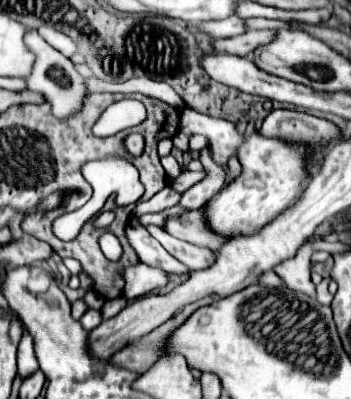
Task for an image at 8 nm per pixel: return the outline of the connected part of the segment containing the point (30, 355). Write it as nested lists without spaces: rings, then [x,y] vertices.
[[[22,324],[22,338],[20,338],[20,346],[18,346],[18,372],[22,378],[26,378],[32,374],[32,370],[38,370],[38,362],[36,362],[36,354],[34,354],[34,342],[30,338],[30,332]]]

